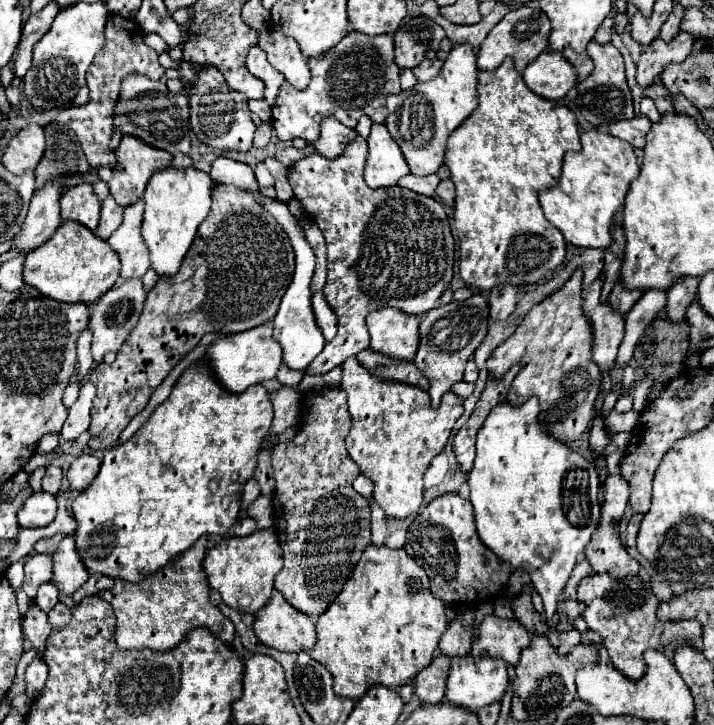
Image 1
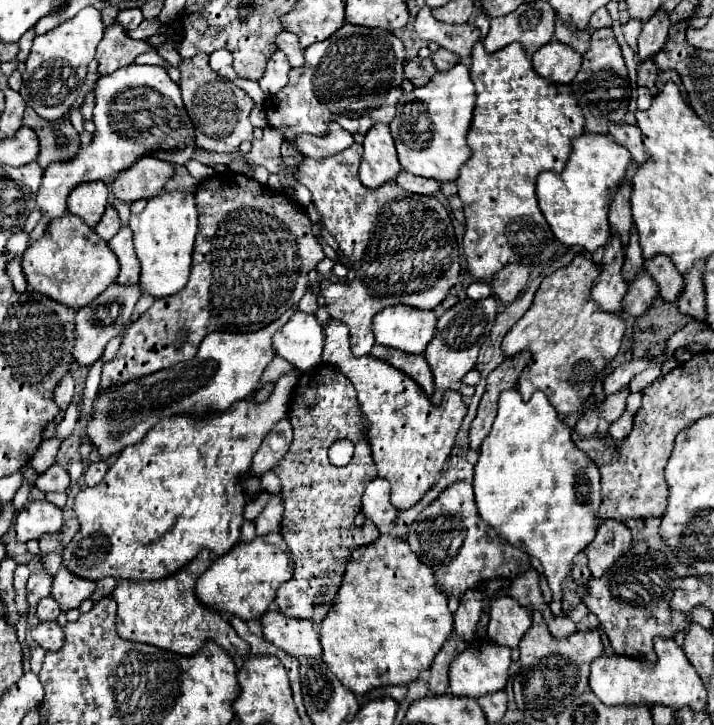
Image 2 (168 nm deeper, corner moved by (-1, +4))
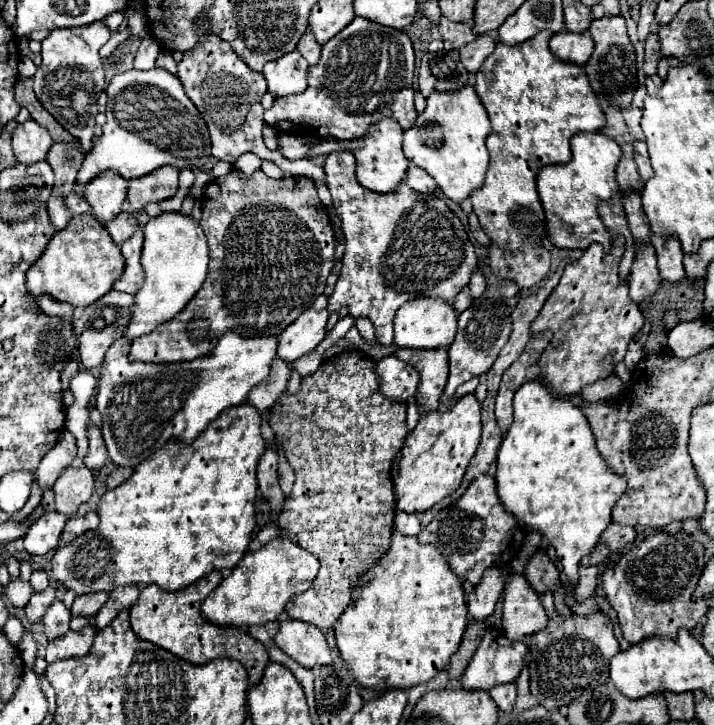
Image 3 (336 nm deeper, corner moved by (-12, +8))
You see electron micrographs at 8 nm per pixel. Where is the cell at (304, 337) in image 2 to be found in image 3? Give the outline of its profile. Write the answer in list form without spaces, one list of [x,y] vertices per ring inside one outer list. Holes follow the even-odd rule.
[[[306,310],[302,312],[280,336],[278,336],[278,358],[294,362],[300,356],[312,352],[326,336],[328,310]]]

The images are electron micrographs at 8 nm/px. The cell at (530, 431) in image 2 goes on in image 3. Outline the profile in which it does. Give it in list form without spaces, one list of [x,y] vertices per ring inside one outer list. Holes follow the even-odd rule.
[[[528,380],[514,394],[514,422],[498,450],[496,486],[504,508],[512,512],[522,526],[546,536],[556,548],[564,572],[574,584],[578,582],[580,560],[590,554],[598,544],[600,534],[610,524],[610,512],[626,490],[626,480],[624,476],[616,476],[616,472],[604,464],[600,452],[596,452],[596,440],[582,410],[568,400],[552,396],[542,380]]]

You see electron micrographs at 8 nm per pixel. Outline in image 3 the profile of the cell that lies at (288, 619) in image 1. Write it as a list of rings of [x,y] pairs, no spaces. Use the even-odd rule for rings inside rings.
[[[286,620],[280,624],[278,634],[274,636],[276,646],[292,656],[300,666],[314,668],[314,666],[328,666],[334,662],[332,652],[326,644],[326,636],[320,628],[300,622],[300,620]]]

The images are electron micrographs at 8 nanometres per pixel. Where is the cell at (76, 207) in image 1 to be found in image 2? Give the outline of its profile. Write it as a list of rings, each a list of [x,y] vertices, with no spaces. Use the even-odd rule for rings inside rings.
[[[83,182],[69,194],[67,210],[75,216],[79,216],[87,226],[95,228],[101,220],[101,214],[105,212],[109,198],[109,190],[105,182]]]

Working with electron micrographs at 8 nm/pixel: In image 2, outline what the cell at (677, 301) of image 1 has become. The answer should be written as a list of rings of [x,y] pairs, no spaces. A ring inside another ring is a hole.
[[[657,254],[653,260],[645,262],[645,268],[659,284],[659,294],[665,302],[675,302],[677,296],[681,296],[685,280],[677,268],[673,268],[673,262],[667,256]]]

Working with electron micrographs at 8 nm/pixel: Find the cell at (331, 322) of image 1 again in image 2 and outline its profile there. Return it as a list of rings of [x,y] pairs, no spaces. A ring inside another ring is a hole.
[[[331,318],[324,332],[323,360],[335,362],[337,368],[353,382],[361,418],[365,420],[363,434],[371,448],[373,462],[377,464],[377,474],[391,484],[391,504],[397,510],[407,510],[423,498],[443,470],[443,464],[455,444],[455,434],[467,414],[463,398],[459,392],[449,390],[445,392],[443,402],[433,406],[423,388],[403,372],[397,372],[397,368],[373,356],[355,358],[351,354],[346,324]]]

